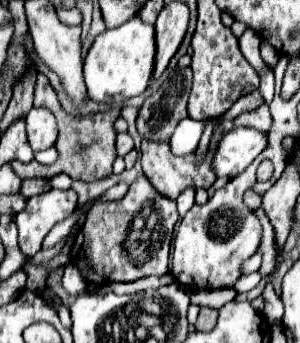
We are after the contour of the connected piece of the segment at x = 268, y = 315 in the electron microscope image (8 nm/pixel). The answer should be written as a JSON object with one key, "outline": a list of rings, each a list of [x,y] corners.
{"outline":[[[266,286],[262,298],[266,302],[262,314],[268,320],[268,324],[280,324],[282,322],[282,316],[284,316],[284,306],[282,306],[280,296],[276,296],[276,292],[274,292],[272,286]]]}

